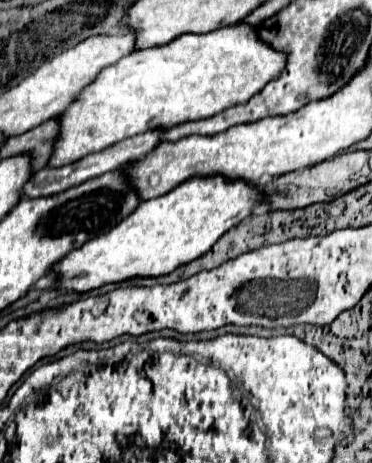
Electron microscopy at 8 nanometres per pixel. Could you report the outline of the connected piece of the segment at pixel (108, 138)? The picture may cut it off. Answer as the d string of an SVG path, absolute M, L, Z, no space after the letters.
M237 22L233 26L221 26L209 34L181 34L169 42L169 46L153 46L149 50L135 50L127 58L121 58L117 64L107 66L97 80L83 90L77 102L61 114L61 132L55 144L55 152L49 160L51 166L63 166L83 158L85 154L101 152L129 136L153 130L153 128L171 128L189 120L203 120L249 102L257 92L263 90L267 82L277 78L285 70L287 54L275 50L265 42L255 26L247 22Z

